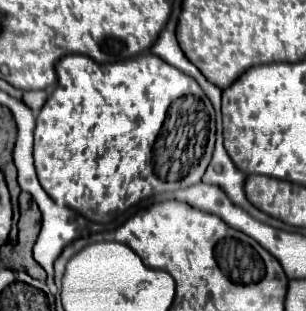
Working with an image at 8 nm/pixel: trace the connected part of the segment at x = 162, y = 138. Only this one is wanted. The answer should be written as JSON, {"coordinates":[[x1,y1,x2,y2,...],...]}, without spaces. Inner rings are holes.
{"coordinates":[[146,53,146,55,138,55,130,61,122,61,122,63,106,63,106,65,100,65,96,63,94,59,86,57,86,55,66,55,58,61,56,65,56,71,58,71,58,87,56,91,46,99,38,119,36,119,36,131,34,131,34,161,36,161,36,173,38,173,38,179,42,183,42,189,48,191,48,195,56,201,56,203,62,203,74,211,78,211,82,217,94,221,94,223,110,223,116,213,122,213,126,211,128,207,140,203,142,199,148,199,150,195,156,195,156,193,166,193,166,191,178,191,178,189,186,189,194,183,200,183,210,159,212,159,212,151,214,151,214,133,216,133,216,121,214,121,214,107,210,103,210,99,206,99,204,91,200,89,200,85,190,79,188,75,184,75,182,71,178,71,176,67,168,65,166,61,162,61,160,57,152,55,152,53],[182,97,194,97,198,99,202,105,204,105,204,121,198,119,198,115,194,113,194,121,184,121,184,113,180,115,182,119,178,121,168,121,166,115,168,115,168,109,170,105,176,101,176,99,182,99]]}

